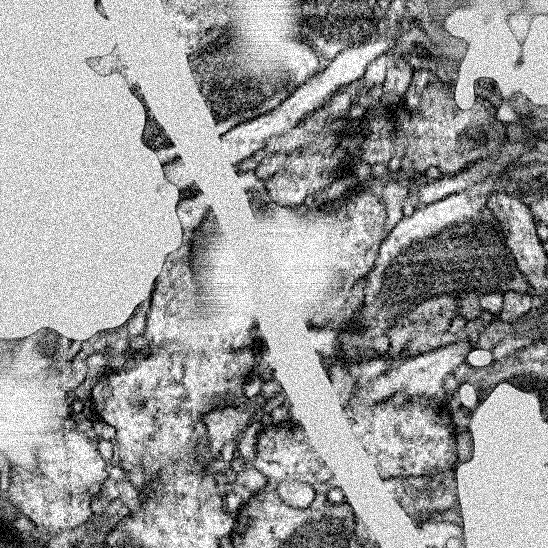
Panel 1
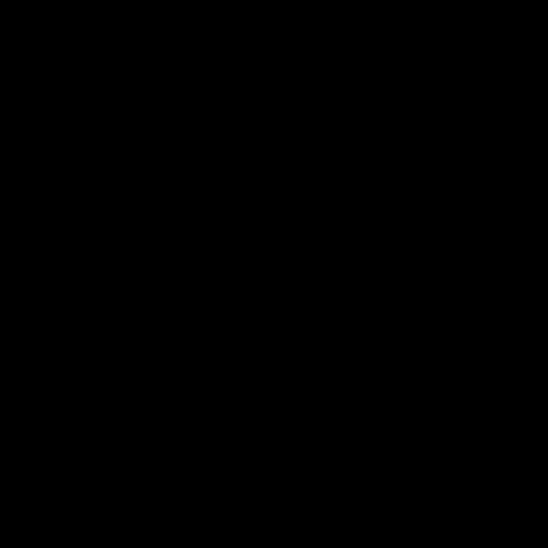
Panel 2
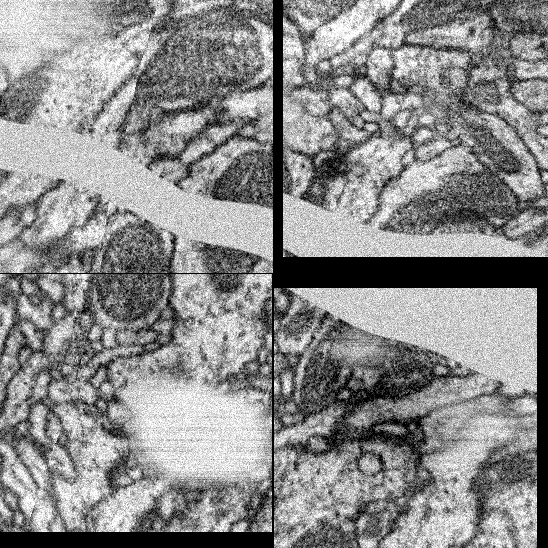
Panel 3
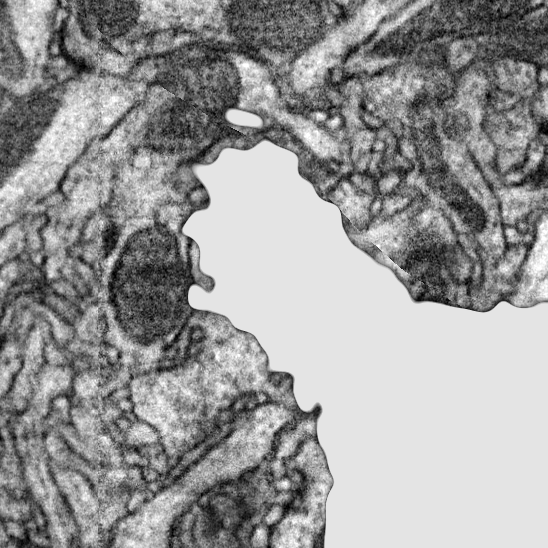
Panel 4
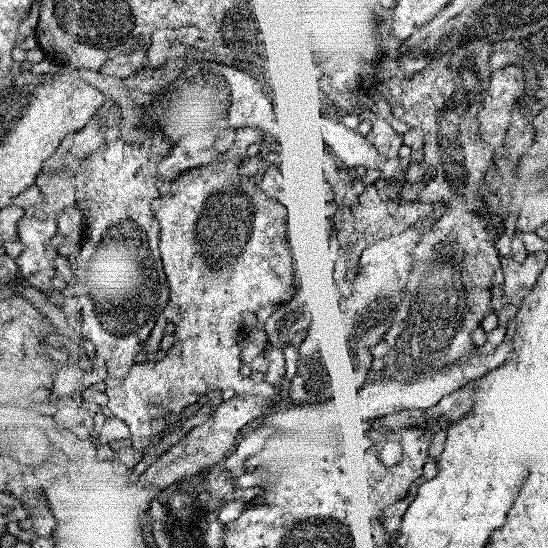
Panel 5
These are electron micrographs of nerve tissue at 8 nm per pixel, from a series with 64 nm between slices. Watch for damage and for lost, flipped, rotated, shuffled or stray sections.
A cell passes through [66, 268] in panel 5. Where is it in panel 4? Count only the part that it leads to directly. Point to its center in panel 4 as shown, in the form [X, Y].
[85, 271]

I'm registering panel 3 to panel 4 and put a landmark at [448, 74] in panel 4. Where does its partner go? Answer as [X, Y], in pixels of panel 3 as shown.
[473, 48]

